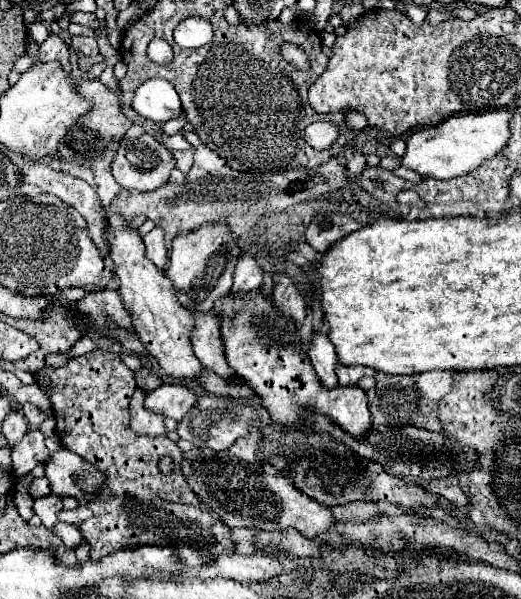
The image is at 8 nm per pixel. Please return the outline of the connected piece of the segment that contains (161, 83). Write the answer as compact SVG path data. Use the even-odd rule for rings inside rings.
M148 79L136 89L134 111L146 119L166 123L182 113L182 103L176 89L164 79Z

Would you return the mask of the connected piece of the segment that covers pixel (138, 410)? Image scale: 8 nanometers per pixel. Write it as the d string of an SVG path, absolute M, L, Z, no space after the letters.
M136 387L130 401L130 425L140 435L164 435L164 415L156 415L144 407L146 391Z

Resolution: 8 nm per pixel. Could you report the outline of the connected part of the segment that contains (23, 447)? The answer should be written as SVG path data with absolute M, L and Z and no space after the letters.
M32 429L24 435L20 443L12 447L12 473L22 477L30 473L38 463L46 463L50 453L44 445L44 435L38 429Z

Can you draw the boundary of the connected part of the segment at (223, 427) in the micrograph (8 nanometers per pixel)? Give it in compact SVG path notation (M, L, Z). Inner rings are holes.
M202 395L198 397L196 405L188 411L188 415L178 421L178 435L180 439L190 441L196 447L210 447L214 451L224 451L228 449L238 437L248 435L248 429L252 425L252 421L258 419L256 409L250 403L242 403L230 397L210 397L210 395Z

